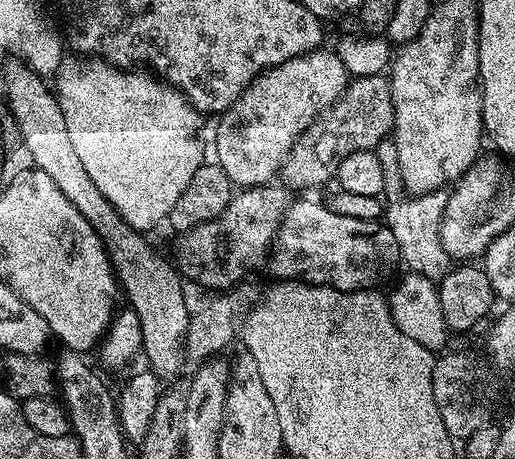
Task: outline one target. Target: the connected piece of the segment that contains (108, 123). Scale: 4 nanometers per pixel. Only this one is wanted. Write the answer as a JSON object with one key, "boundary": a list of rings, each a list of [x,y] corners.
{"boundary":[[[72,59],[76,61],[61,60],[60,68],[54,74],[54,92],[56,100],[62,107],[62,115],[66,119],[66,131],[70,131],[70,143],[74,147],[74,152],[78,154],[78,159],[82,162],[82,167],[86,167],[86,175],[90,175],[90,183],[102,191],[102,195],[111,205],[116,208],[118,215],[130,227],[141,231],[149,231],[156,224],[167,222],[170,211],[174,203],[178,203],[178,195],[186,191],[186,183],[194,179],[194,171],[205,164],[204,145],[200,142],[200,121],[201,114],[197,113],[196,108],[188,102],[187,97],[179,89],[172,88],[171,85],[164,84],[159,77],[148,71],[137,71],[135,68],[118,69],[115,65],[109,65],[107,61],[99,59]]]}

